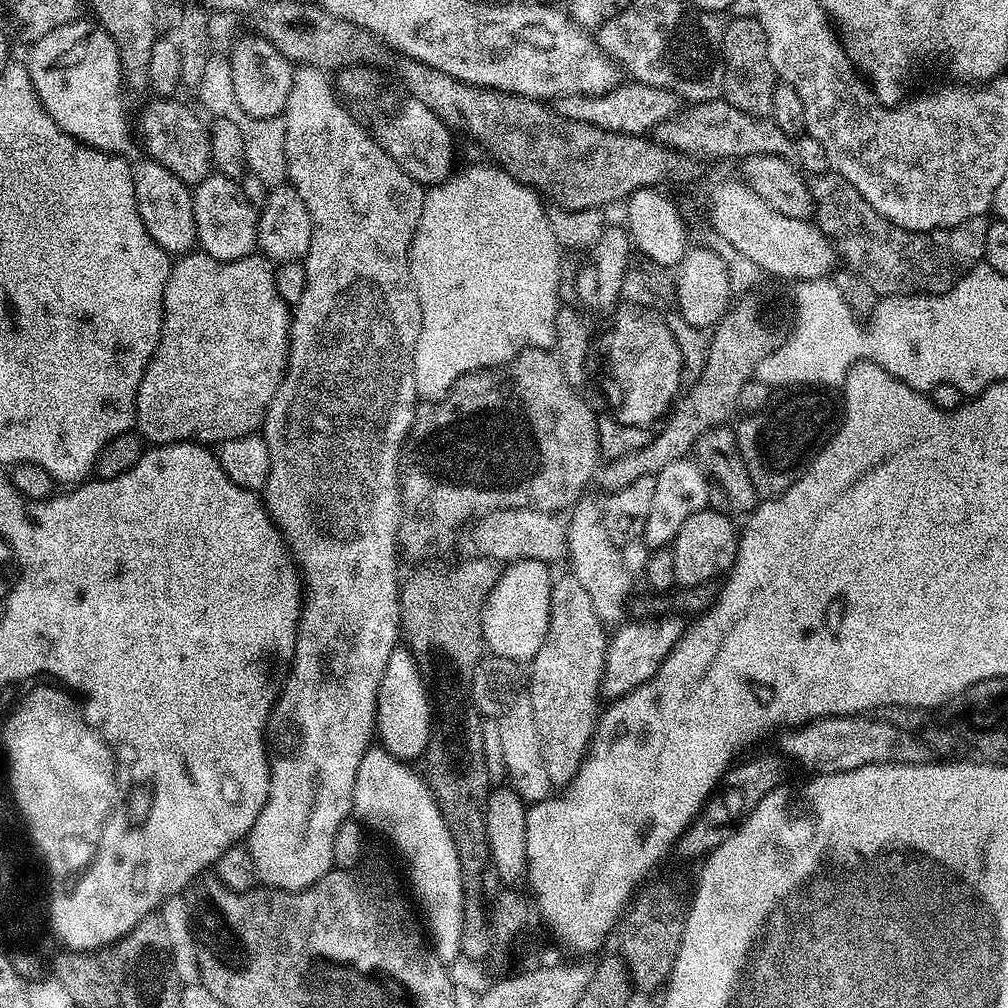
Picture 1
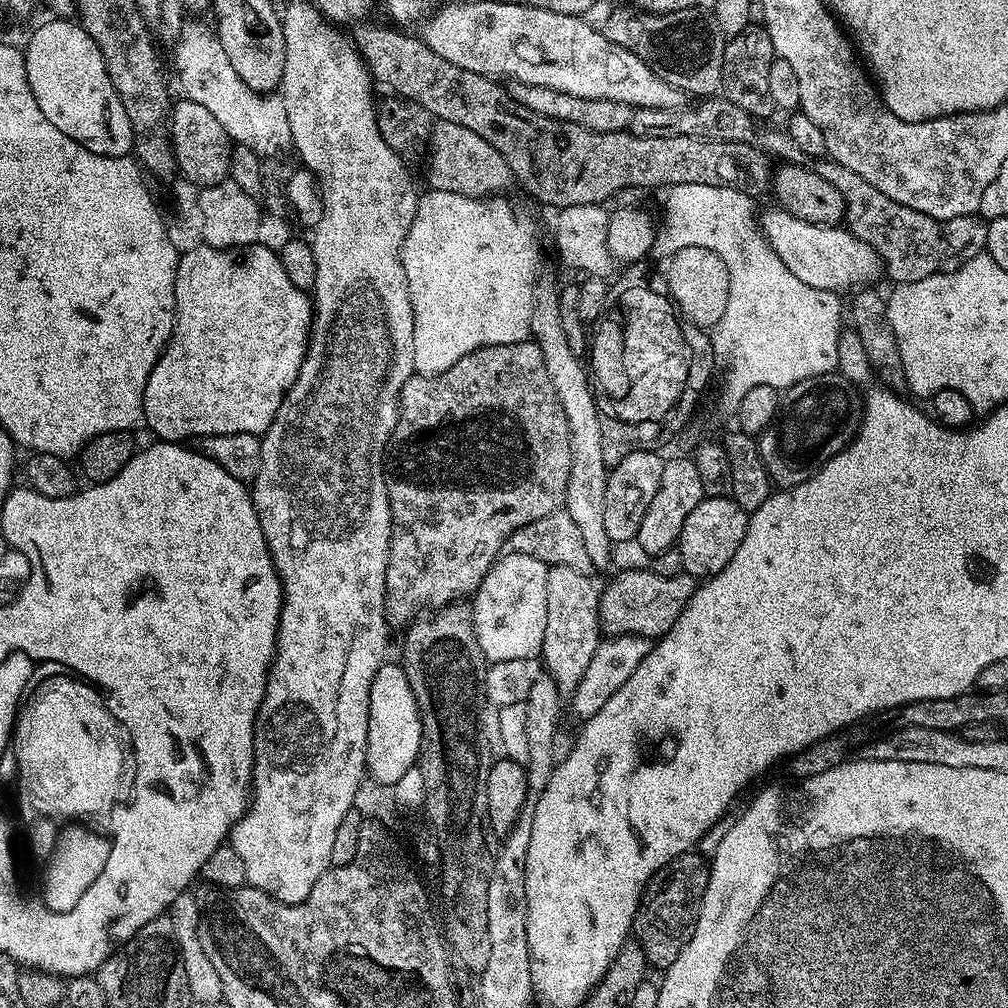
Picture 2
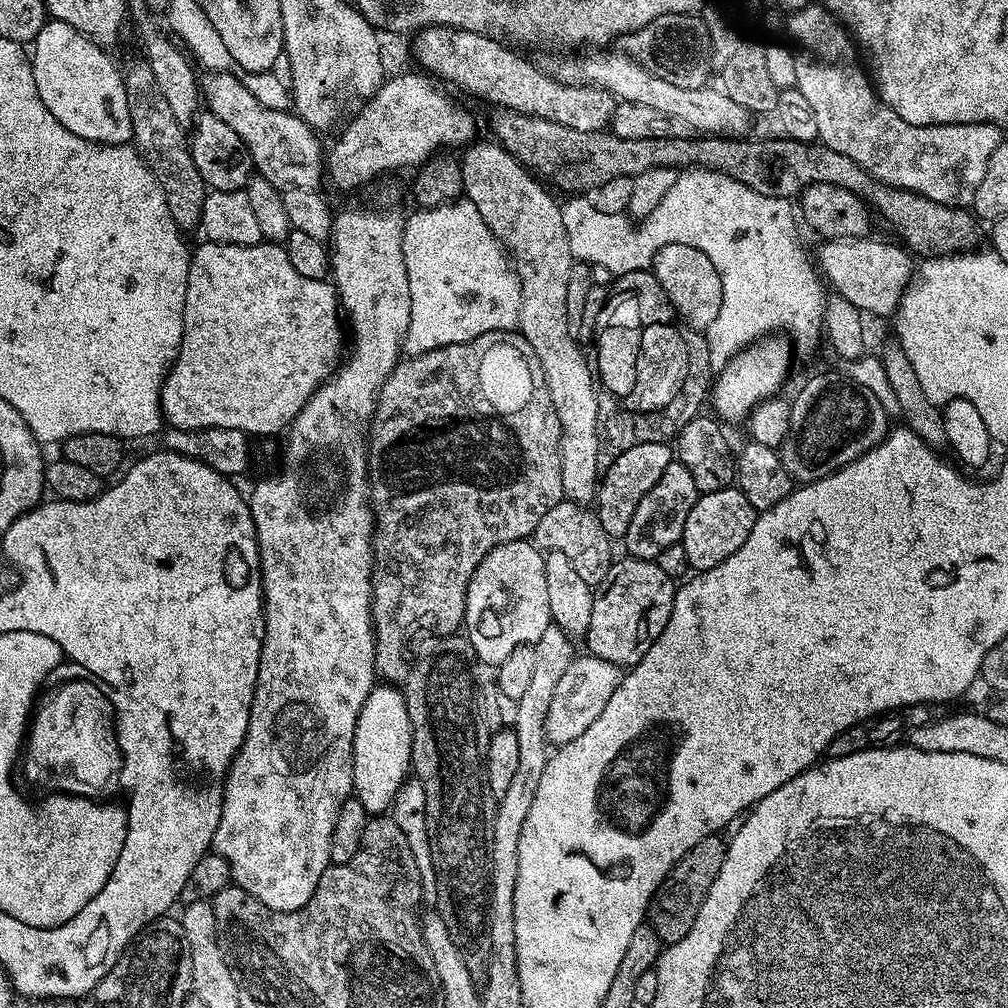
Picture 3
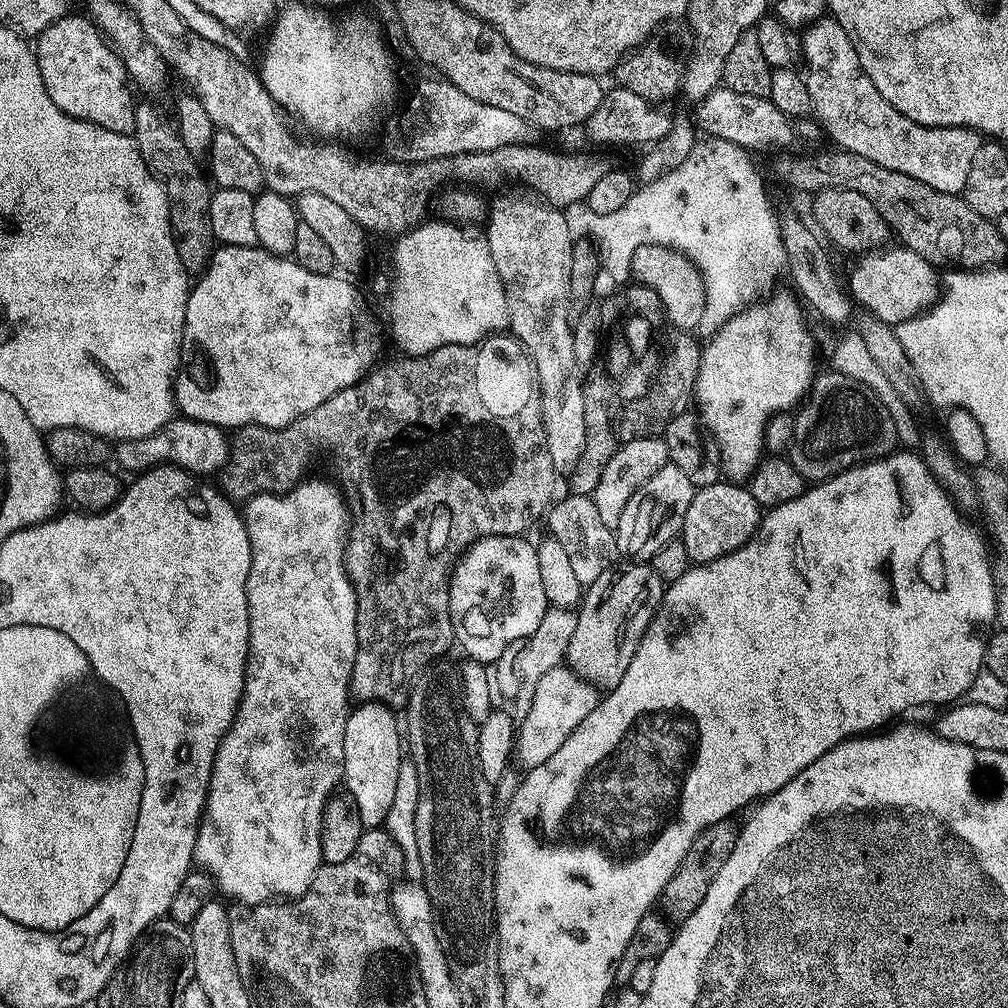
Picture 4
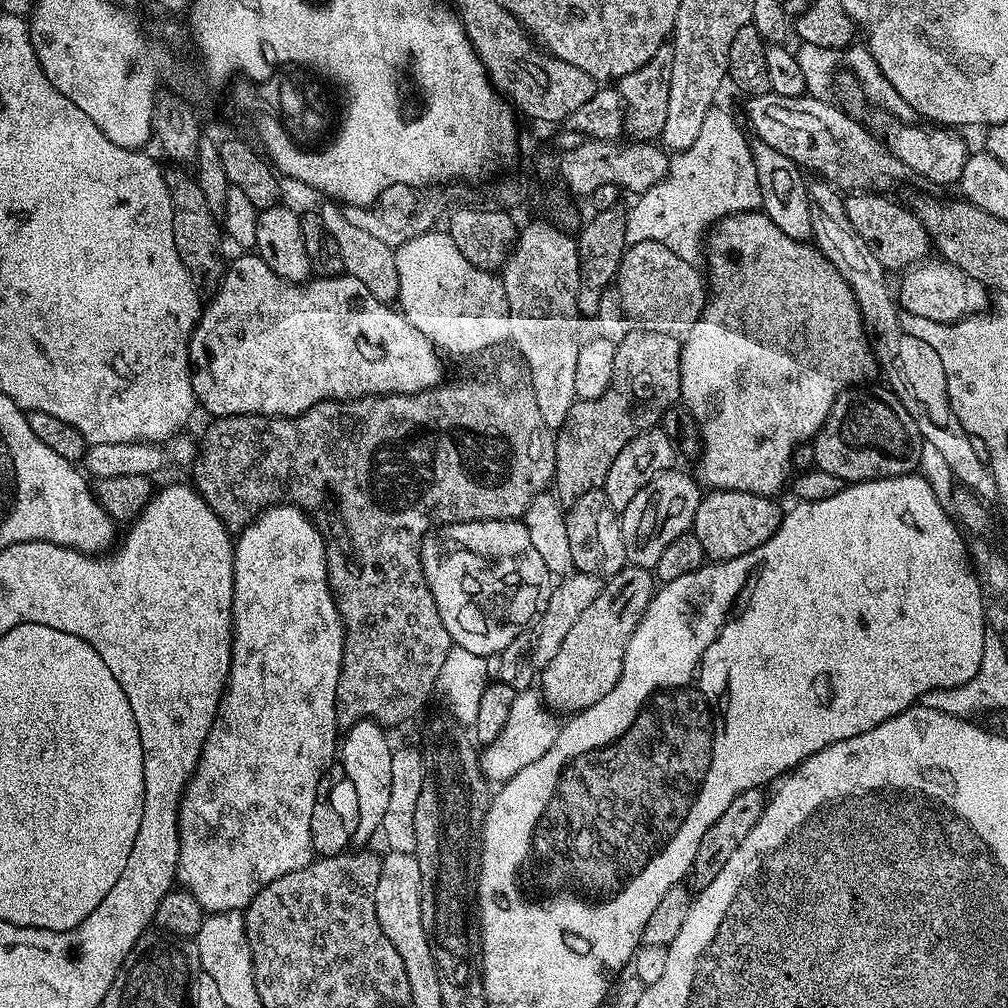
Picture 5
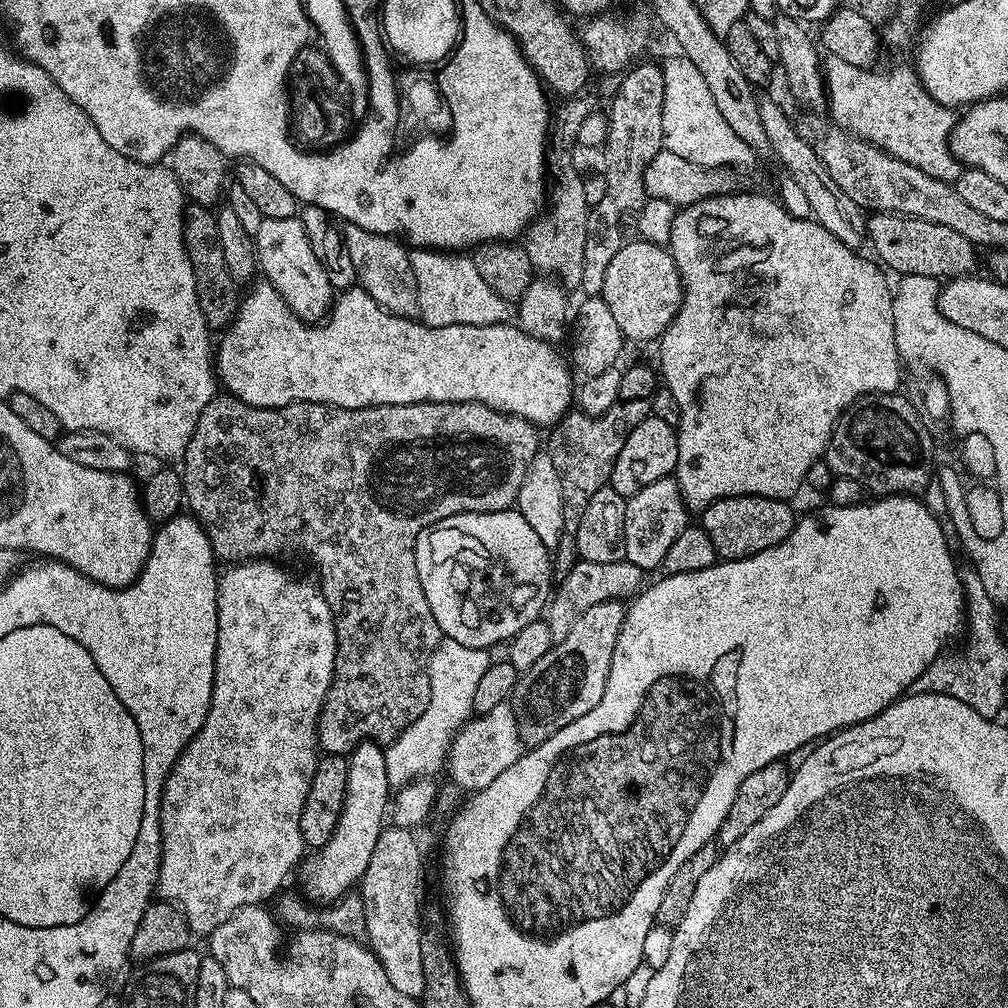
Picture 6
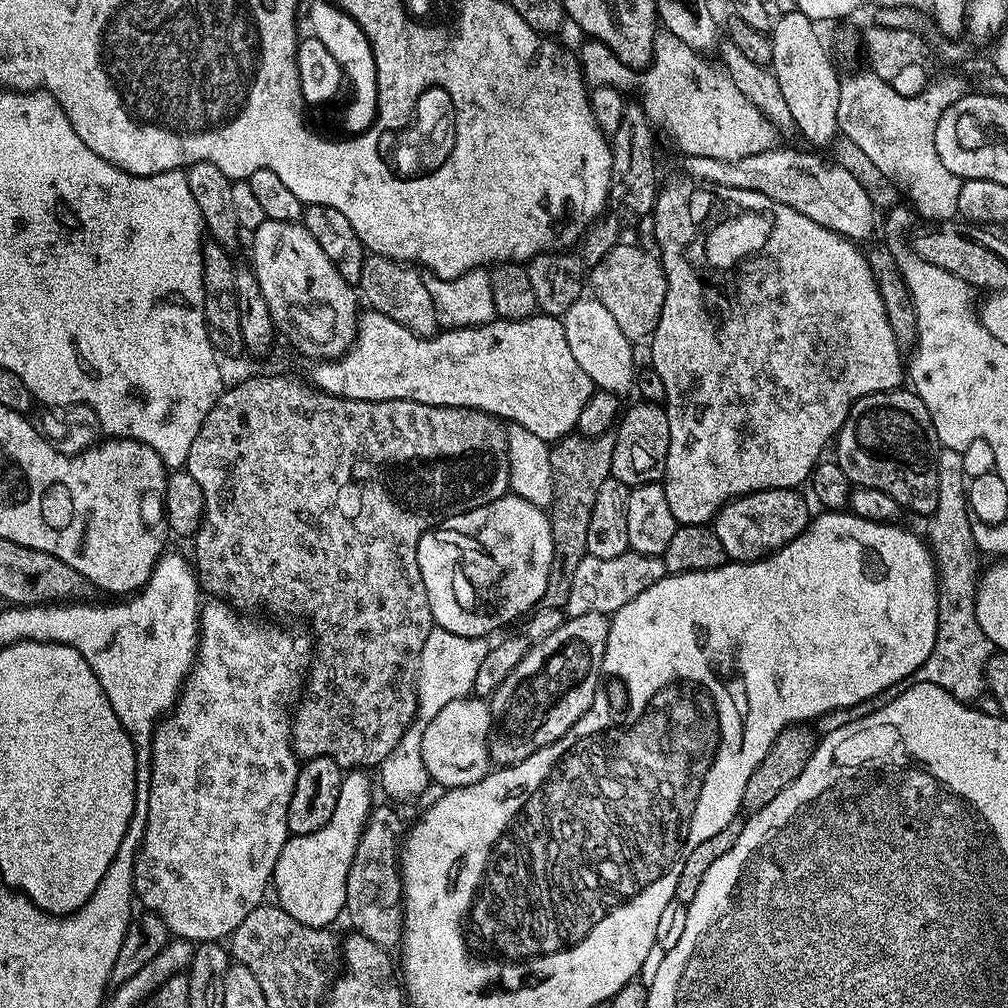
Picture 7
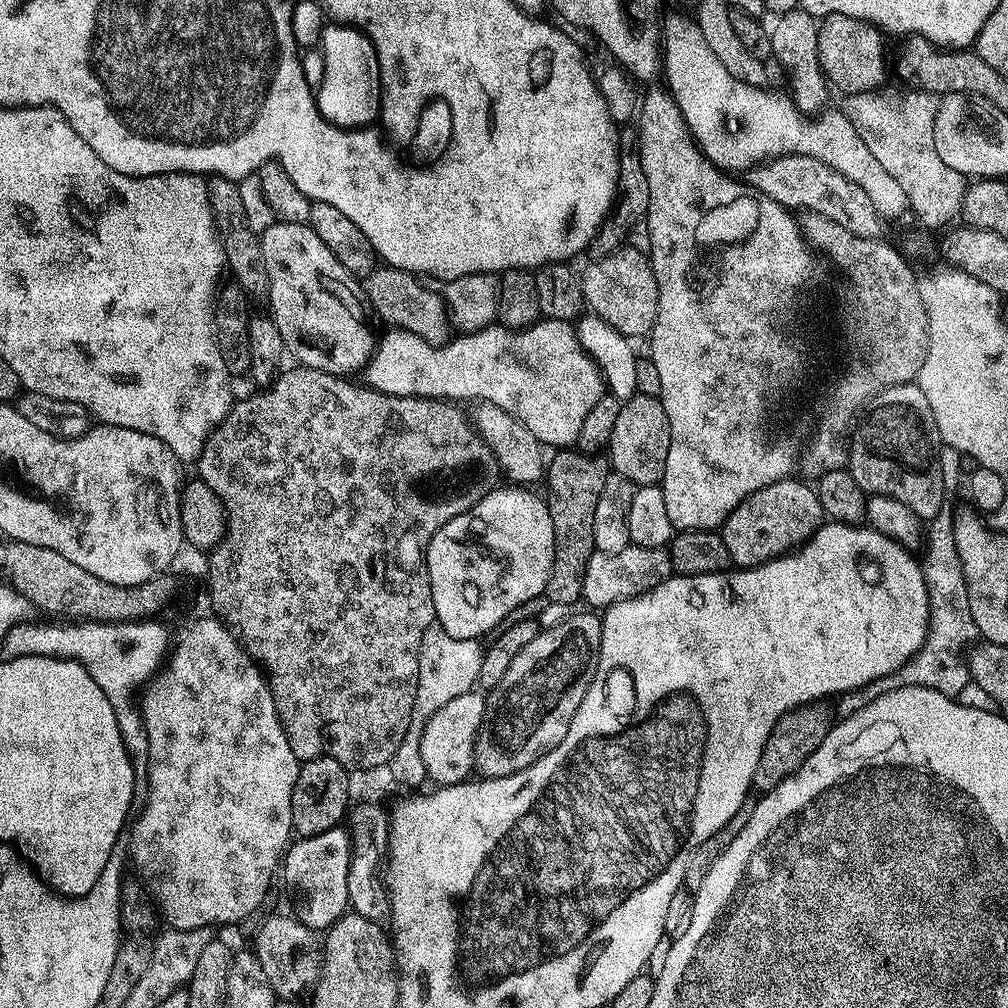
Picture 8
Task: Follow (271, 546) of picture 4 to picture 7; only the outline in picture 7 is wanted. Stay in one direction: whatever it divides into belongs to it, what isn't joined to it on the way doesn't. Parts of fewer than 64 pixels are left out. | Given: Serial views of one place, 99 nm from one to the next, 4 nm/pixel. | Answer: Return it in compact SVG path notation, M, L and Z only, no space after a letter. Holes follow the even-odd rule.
M212 598L200 610L200 645L196 647L196 665L188 673L184 687L180 689L180 698L175 708L167 713L155 725L152 733L152 777L148 780L148 809L146 809L146 830L140 840L140 849L136 851L136 865L132 875L132 891L135 899L144 903L149 912L156 912L166 922L173 937L193 942L205 940L223 941L231 937L242 918L265 903L264 891L269 891L274 862L282 854L282 846L290 835L288 831L288 811L290 798L294 794L294 782L298 778L301 761L292 749L292 721L290 709L299 701L306 679L306 669L314 652L314 640L311 635L300 632L287 632L284 628L272 624L263 628L256 620L243 620L237 609L227 600Z

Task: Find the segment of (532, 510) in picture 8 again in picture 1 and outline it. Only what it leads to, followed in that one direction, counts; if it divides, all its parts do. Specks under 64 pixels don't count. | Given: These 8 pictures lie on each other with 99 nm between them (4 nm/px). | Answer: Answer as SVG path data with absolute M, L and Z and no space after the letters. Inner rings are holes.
M517 560L509 563L501 571L494 590L488 595L488 601L484 604L482 618L483 641L491 655L510 658L517 662L531 662L538 654L550 622L550 594L554 576L553 573L548 573L548 568L549 565L543 560Z

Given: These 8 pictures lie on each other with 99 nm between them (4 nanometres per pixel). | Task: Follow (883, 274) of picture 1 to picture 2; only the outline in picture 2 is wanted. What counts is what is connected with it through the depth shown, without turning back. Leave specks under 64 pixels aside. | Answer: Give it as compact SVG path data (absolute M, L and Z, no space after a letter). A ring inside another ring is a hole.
M821 158L815 161L814 167L830 186L834 186L834 190L838 190L838 194L842 194L843 223L848 231L878 253L883 271L892 279L893 285L918 282L936 272L953 272L986 249L988 225L979 215L935 220L886 198L886 194L870 186L862 174L854 174L854 170L842 166L837 160Z

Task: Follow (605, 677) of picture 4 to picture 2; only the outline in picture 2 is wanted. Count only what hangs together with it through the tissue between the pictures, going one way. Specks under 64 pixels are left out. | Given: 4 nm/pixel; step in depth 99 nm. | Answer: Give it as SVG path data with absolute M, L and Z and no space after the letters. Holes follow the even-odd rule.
M651 567L628 568L620 572L600 594L600 626L608 636L665 636L678 622L678 614L690 602L698 587L697 577L681 574L663 576L654 574Z

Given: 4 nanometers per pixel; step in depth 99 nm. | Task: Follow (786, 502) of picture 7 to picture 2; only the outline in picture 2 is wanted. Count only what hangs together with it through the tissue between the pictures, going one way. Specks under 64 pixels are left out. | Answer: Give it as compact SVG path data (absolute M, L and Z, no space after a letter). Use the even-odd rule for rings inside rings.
M731 496L708 497L698 502L694 510L690 510L690 518L686 518L686 526L682 526L682 534L678 541L680 557L684 572L689 576L707 578L717 576L730 558L734 558L734 550L742 546L742 538L746 538L749 513Z

